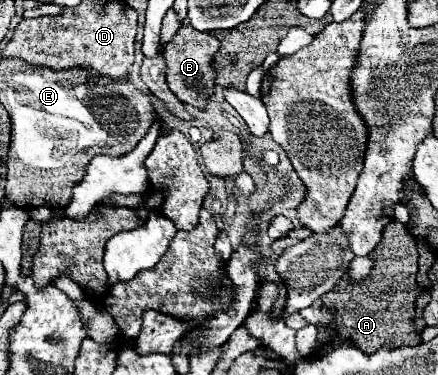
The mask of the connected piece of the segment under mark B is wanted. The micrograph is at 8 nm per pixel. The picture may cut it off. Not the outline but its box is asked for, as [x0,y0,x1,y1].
[163,23,221,109]

